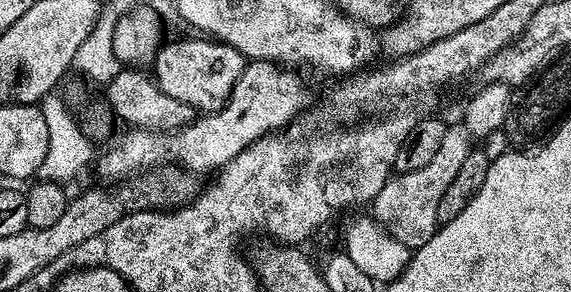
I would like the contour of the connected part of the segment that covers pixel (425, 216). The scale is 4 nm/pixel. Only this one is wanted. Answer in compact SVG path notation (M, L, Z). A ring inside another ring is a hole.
M448 127L441 138L441 146L437 146L437 154L433 154L433 158L429 158L429 162L425 162L421 170L392 175L381 186L381 190L374 193L374 219L378 220L379 225L390 236L400 240L406 248L412 250L420 248L422 244L429 242L429 238L433 238L435 229L440 227L437 205L441 203L445 190L449 190L449 182L453 182L457 170L461 170L465 158L472 152L473 146L469 143L471 142L466 128Z

